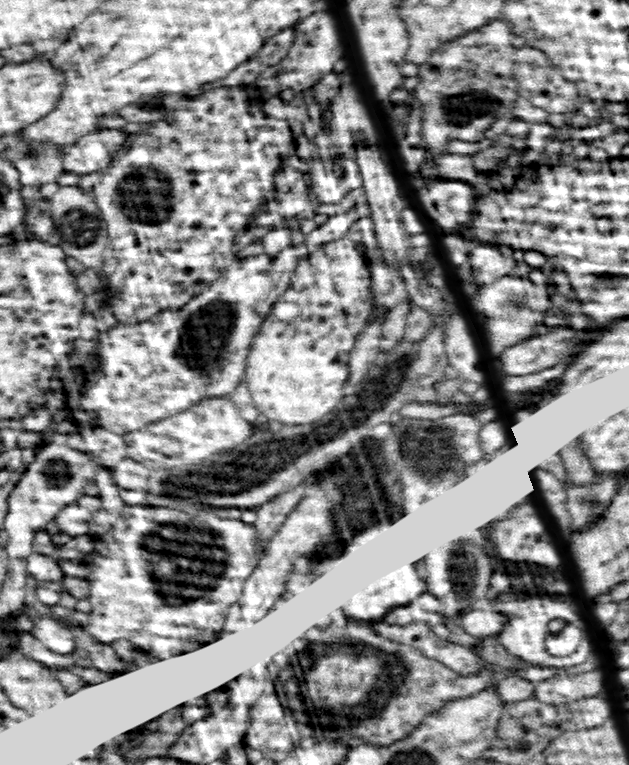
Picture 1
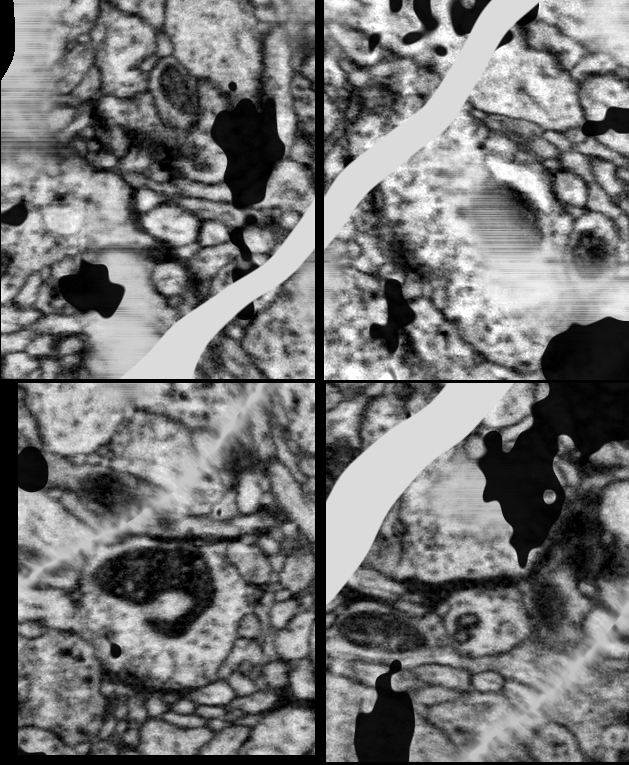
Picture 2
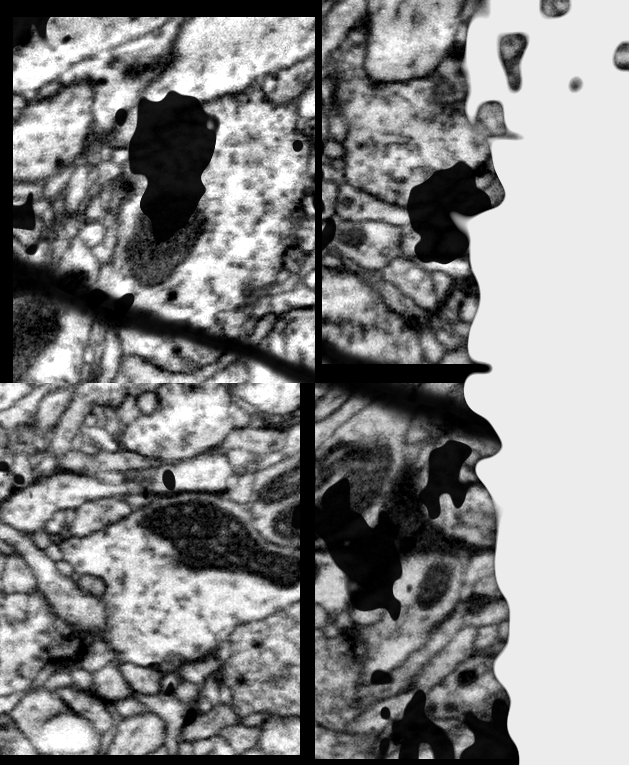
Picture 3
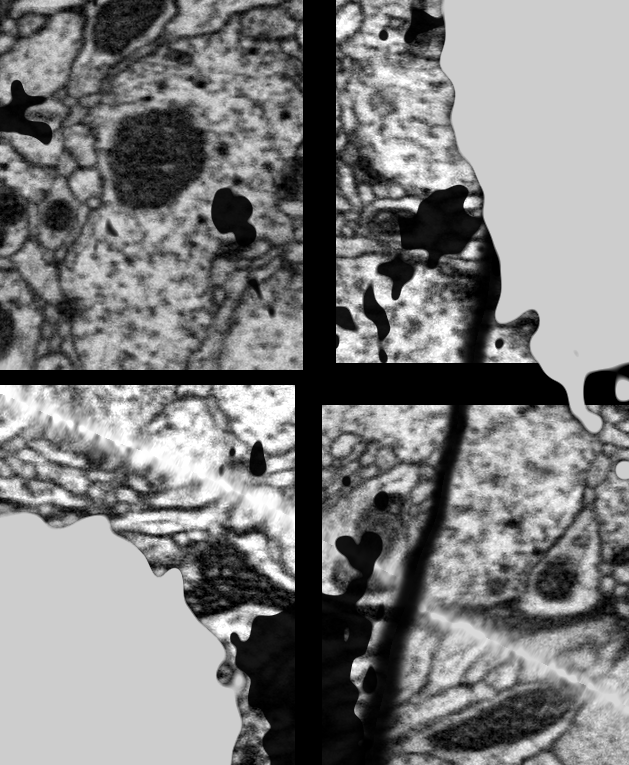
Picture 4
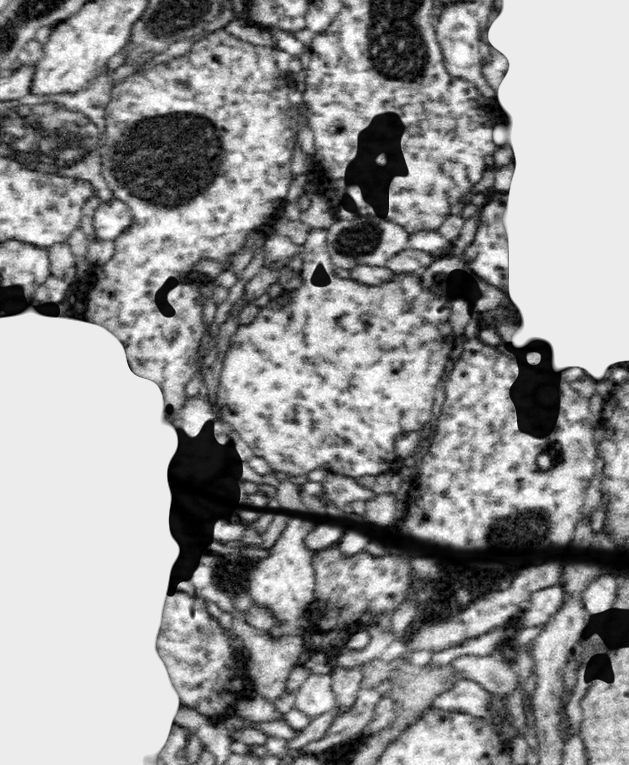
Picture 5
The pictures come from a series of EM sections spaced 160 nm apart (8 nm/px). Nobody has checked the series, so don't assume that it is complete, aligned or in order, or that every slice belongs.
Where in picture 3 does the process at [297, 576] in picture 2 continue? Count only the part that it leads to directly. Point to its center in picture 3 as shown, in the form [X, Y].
[31, 509]

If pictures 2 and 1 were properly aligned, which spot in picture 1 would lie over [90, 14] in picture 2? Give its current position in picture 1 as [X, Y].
[508, 27]

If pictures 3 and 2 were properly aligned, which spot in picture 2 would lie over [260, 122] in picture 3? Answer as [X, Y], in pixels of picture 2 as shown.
[379, 72]

